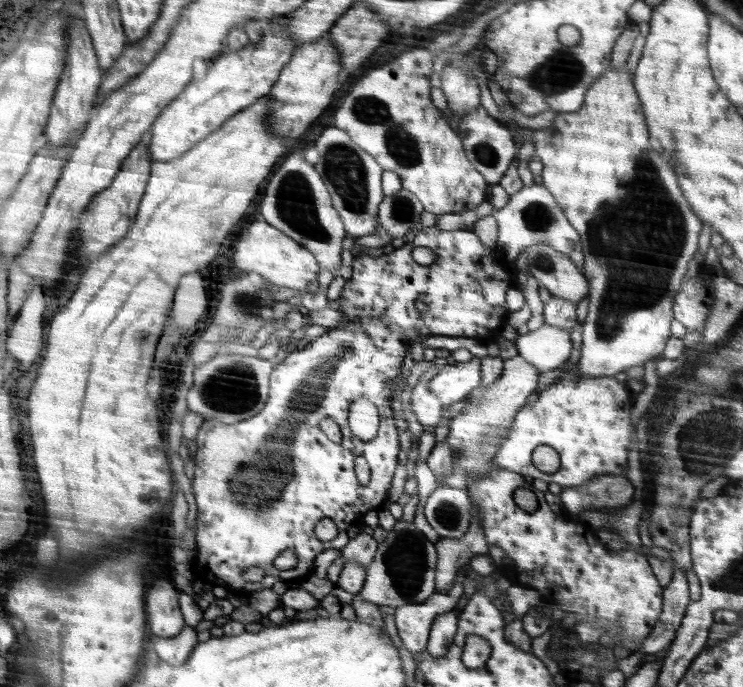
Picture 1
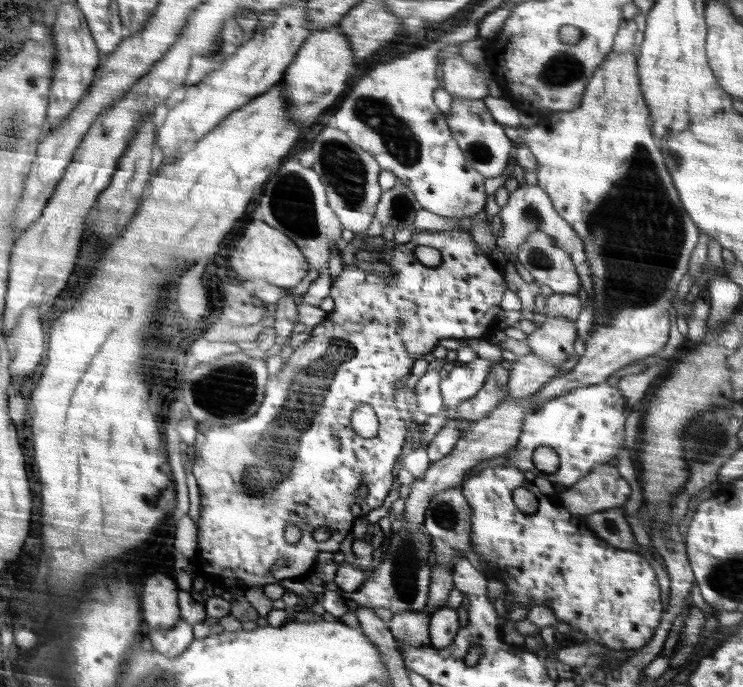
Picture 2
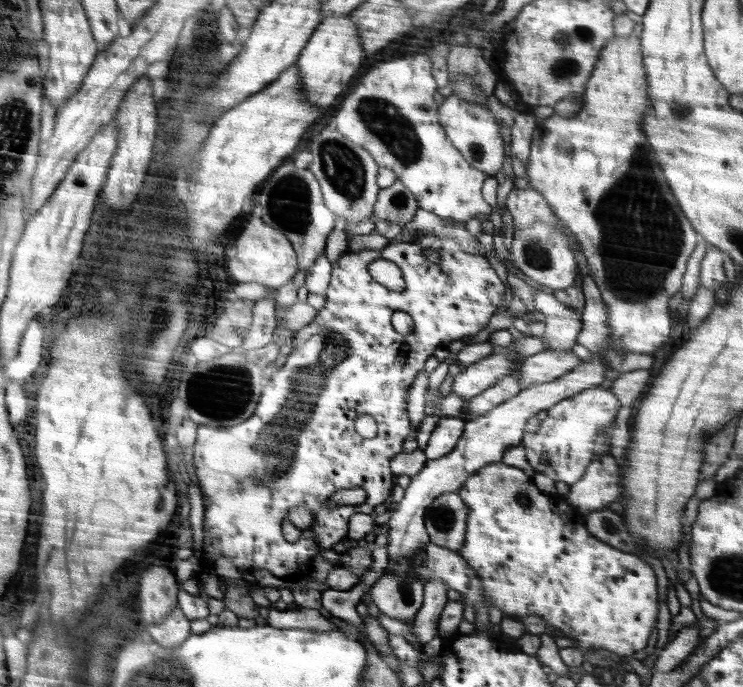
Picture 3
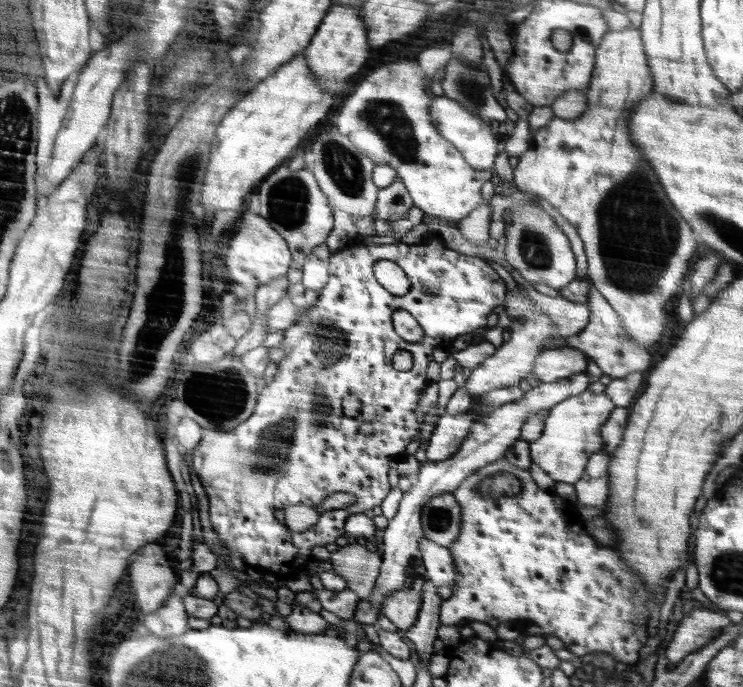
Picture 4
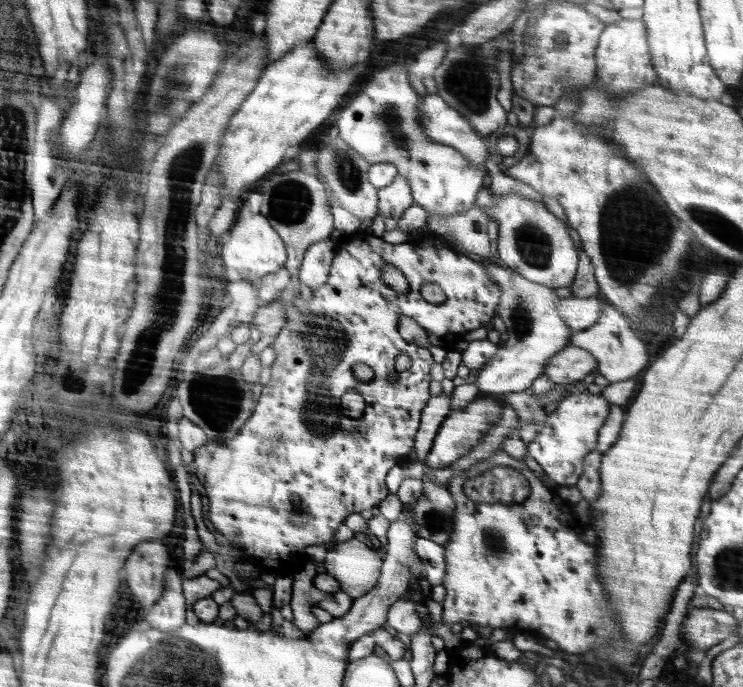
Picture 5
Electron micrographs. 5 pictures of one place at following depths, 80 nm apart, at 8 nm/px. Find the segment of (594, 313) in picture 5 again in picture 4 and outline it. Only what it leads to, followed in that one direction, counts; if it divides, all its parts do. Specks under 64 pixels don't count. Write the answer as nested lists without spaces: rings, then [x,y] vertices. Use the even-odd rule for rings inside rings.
[[[528,285],[527,293],[532,302],[536,303],[548,314],[548,318],[554,324],[554,338],[574,338],[588,325],[590,319],[590,307],[566,300],[562,296],[550,297],[534,290]]]

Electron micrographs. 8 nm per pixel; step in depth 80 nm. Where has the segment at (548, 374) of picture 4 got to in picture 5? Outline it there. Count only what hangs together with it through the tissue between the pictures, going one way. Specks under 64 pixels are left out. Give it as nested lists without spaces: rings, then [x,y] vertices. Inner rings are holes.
[[[568,346],[554,357],[550,357],[542,375],[548,376],[556,386],[583,381],[593,370],[597,370],[597,358],[584,348]]]

